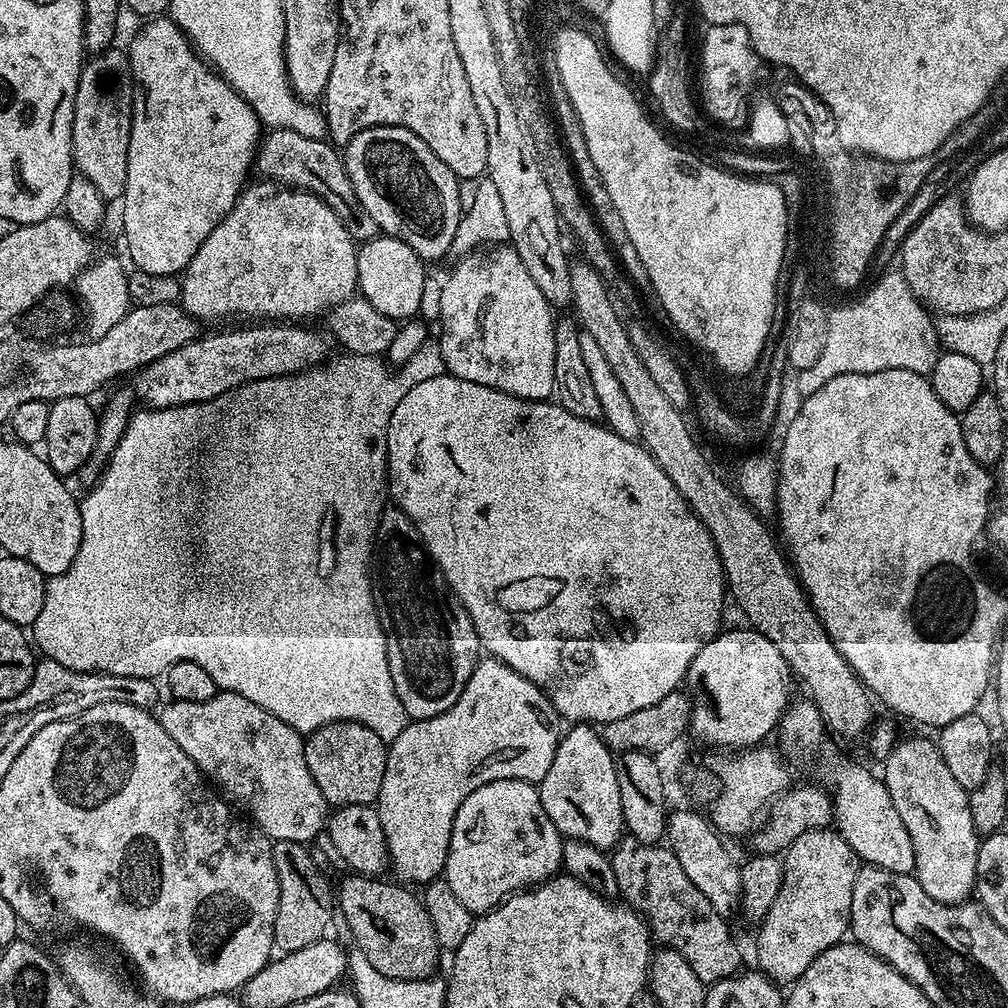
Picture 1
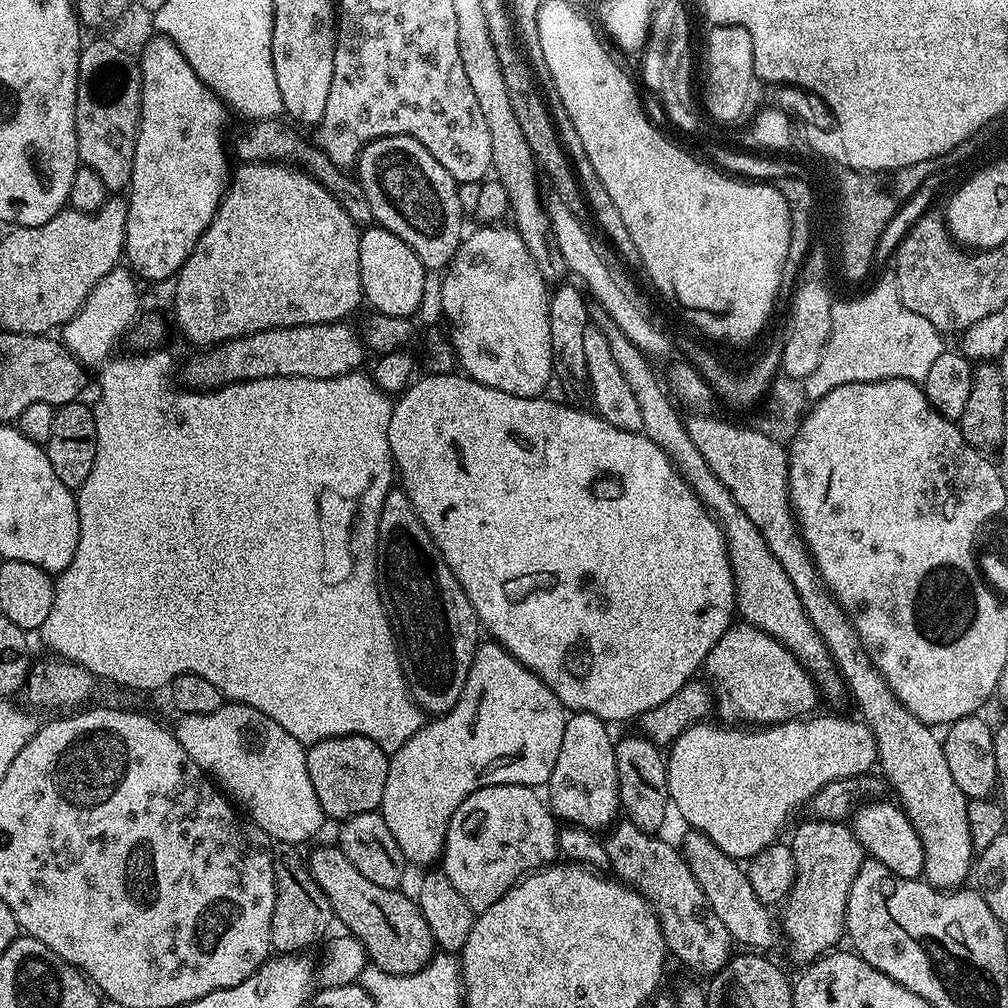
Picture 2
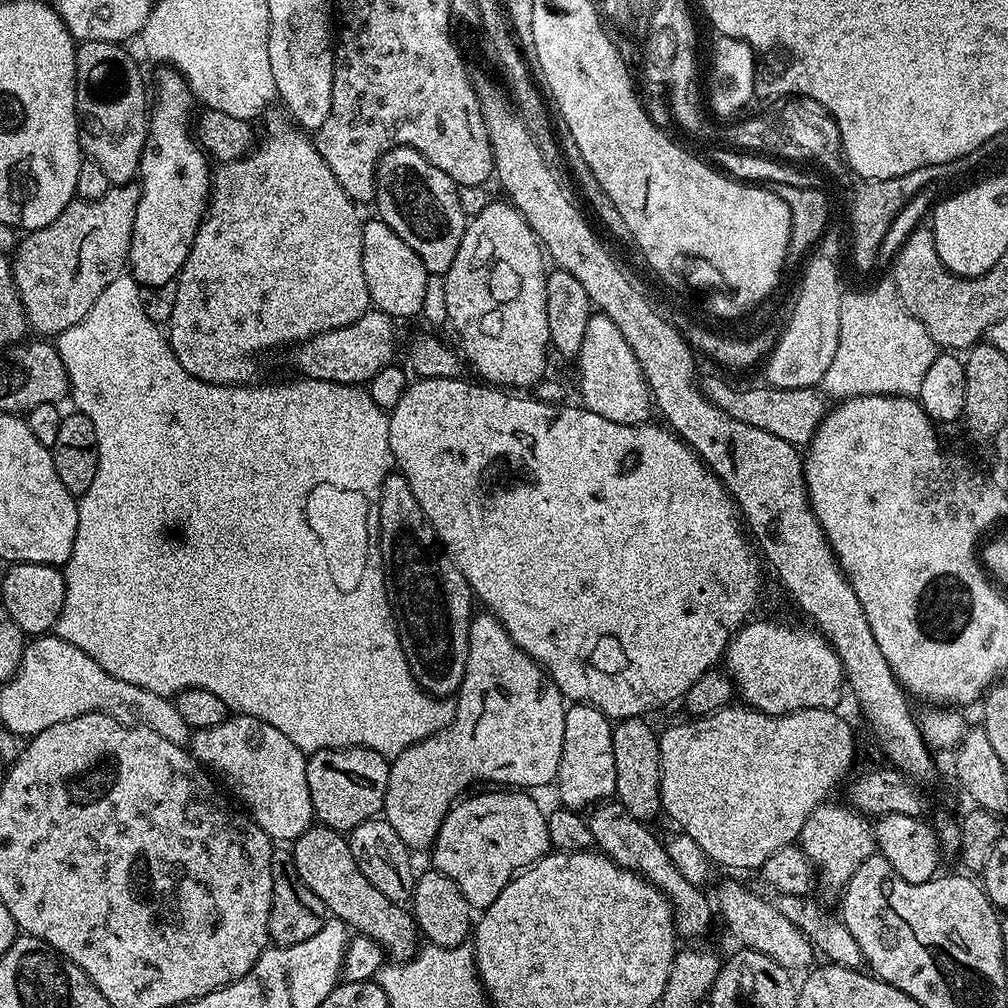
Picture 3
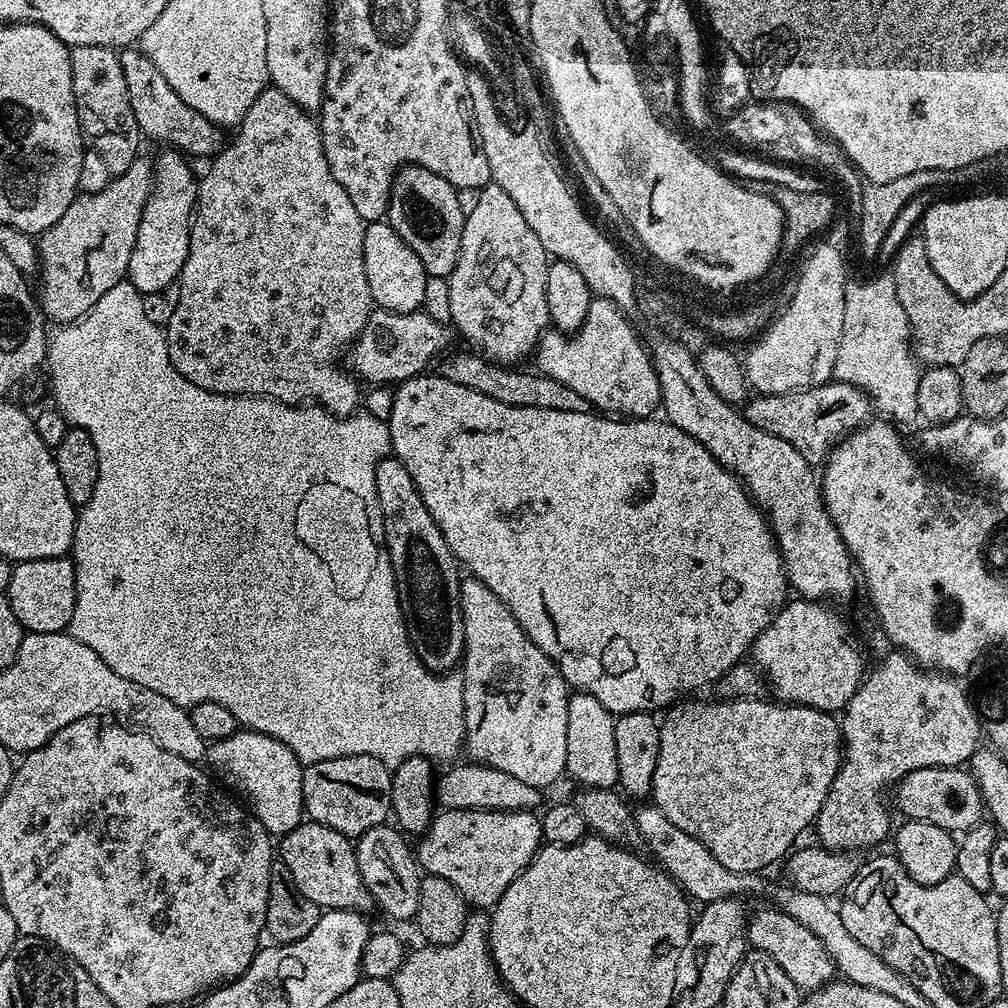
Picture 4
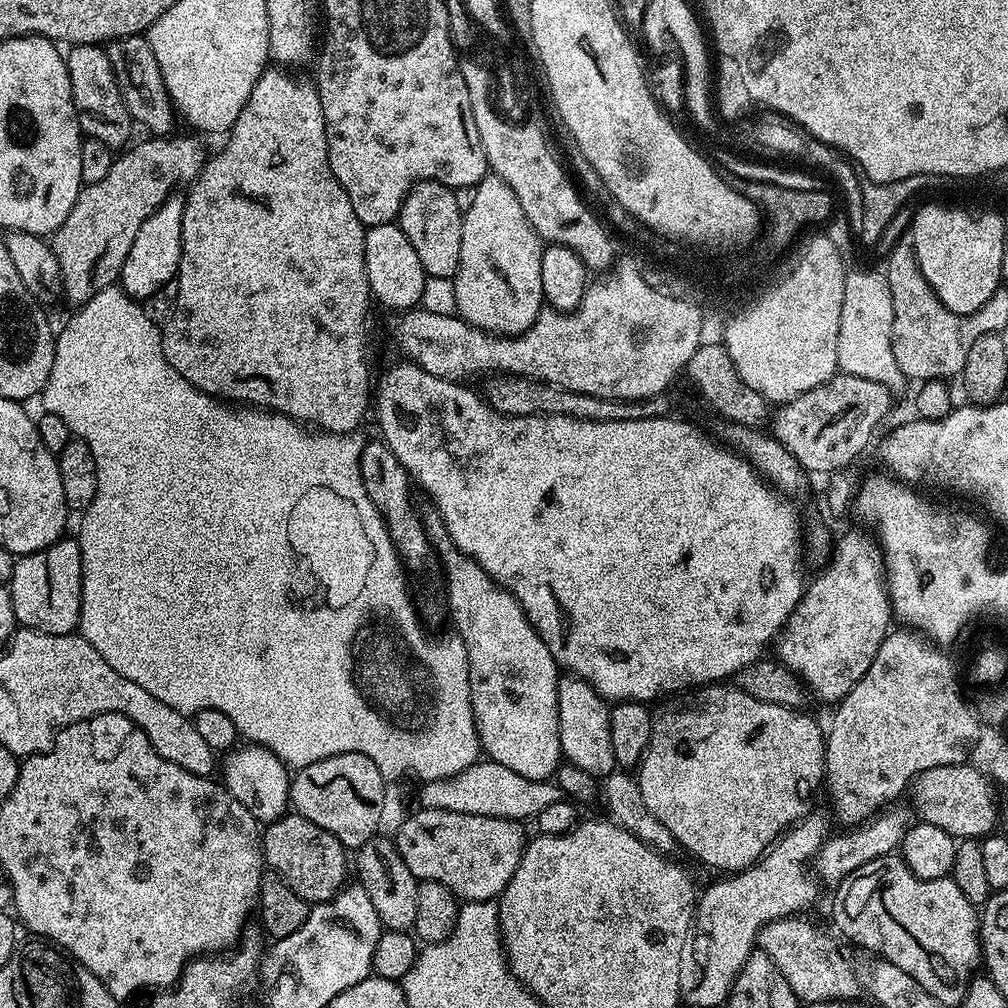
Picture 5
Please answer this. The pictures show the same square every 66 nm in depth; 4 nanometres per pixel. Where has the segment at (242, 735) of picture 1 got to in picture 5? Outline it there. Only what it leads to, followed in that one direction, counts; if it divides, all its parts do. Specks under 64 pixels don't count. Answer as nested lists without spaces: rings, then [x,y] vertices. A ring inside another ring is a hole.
[[[237,747],[223,757],[222,783],[231,796],[238,798],[238,802],[242,802],[242,806],[246,806],[250,814],[254,814],[254,818],[260,821],[261,825],[267,826],[289,811],[292,794],[290,769],[269,748],[244,747],[248,748]]]

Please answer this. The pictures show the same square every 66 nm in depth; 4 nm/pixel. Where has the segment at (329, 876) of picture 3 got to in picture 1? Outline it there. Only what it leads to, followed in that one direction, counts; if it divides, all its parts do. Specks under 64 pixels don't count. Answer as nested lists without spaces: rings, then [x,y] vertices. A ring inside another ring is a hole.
[[[348,874],[338,884],[338,912],[344,915],[344,924],[352,935],[355,951],[366,954],[366,962],[378,970],[378,974],[386,974],[386,978],[395,980],[431,980],[437,975],[436,967],[440,964],[442,949],[438,938],[434,938],[434,925],[430,922],[430,914],[426,914],[426,906],[419,895],[416,896],[411,887],[400,882],[387,884],[384,878],[373,878],[371,875]]]

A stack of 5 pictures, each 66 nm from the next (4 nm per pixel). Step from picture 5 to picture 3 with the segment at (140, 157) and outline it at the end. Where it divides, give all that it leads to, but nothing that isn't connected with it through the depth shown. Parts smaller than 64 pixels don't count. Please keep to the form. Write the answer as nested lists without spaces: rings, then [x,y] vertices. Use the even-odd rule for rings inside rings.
[[[133,182],[113,186],[97,200],[73,198],[54,222],[31,229],[17,243],[12,275],[33,333],[55,338],[62,330],[70,330],[74,322],[86,318],[98,294],[114,278],[125,275],[139,197],[139,183]]]

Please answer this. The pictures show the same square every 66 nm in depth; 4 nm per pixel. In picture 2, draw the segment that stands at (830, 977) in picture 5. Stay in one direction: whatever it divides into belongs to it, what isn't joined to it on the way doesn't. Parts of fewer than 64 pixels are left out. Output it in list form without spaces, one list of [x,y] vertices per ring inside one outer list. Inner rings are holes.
[[[685,831],[682,851],[684,861],[690,866],[698,886],[702,886],[702,894],[706,894],[706,902],[718,914],[718,918],[730,930],[733,941],[737,945],[745,944],[748,950],[768,950],[778,940],[778,924],[772,921],[769,905],[763,904],[750,886],[750,878],[742,867],[741,861],[730,858],[710,842],[701,832]]]

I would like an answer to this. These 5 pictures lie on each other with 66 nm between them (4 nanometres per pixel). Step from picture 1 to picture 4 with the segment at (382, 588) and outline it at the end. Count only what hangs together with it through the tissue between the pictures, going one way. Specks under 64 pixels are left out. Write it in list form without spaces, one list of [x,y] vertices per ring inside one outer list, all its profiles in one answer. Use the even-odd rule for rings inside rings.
[[[400,460],[375,461],[372,487],[375,503],[384,516],[384,545],[388,547],[412,651],[432,672],[453,671],[464,655],[464,619],[460,613],[462,572],[458,561],[448,549],[430,510],[426,510],[426,502],[422,502],[410,470]]]

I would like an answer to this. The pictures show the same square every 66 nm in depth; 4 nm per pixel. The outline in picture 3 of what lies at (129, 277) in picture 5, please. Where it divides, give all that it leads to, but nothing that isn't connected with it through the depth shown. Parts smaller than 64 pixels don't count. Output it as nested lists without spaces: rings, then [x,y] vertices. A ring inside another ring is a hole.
[[[171,66],[161,67],[156,76],[156,104],[151,105],[148,117],[148,137],[142,150],[138,183],[140,197],[138,210],[134,214],[134,230],[130,238],[127,271],[135,278],[141,288],[157,288],[166,286],[166,282],[179,276],[186,258],[190,254],[190,246],[196,237],[198,226],[204,220],[208,211],[210,195],[209,157],[203,148],[196,143],[190,131],[190,116],[188,120],[188,100],[190,89],[183,76]]]

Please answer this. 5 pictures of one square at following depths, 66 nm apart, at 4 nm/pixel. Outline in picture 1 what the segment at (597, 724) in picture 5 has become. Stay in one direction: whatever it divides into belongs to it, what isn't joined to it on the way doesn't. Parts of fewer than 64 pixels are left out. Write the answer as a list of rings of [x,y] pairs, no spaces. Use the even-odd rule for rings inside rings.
[[[576,722],[560,737],[550,770],[540,781],[542,810],[550,814],[550,822],[569,840],[590,842],[605,850],[620,843],[626,829],[622,818],[622,798],[618,794],[618,774],[614,754],[604,744],[599,731],[587,722]]]

